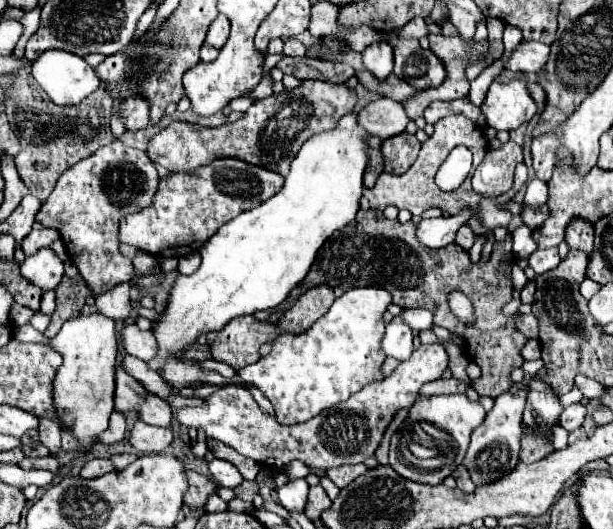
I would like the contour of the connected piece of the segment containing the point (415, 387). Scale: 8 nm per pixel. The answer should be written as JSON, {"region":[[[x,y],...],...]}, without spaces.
{"region":[[[419,346],[417,350],[413,350],[409,360],[401,362],[395,368],[391,376],[365,386],[345,402],[327,408],[327,412],[321,412],[319,416],[303,424],[281,426],[273,416],[263,412],[253,396],[239,384],[229,384],[217,390],[199,408],[181,408],[177,412],[177,418],[183,426],[203,428],[209,438],[215,438],[235,448],[239,454],[273,470],[285,470],[293,460],[321,470],[337,468],[343,464],[359,464],[375,454],[395,414],[415,404],[421,386],[441,378],[447,362],[449,358],[443,346]]]}

